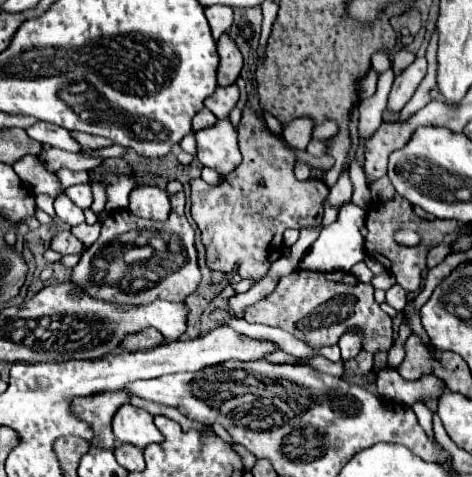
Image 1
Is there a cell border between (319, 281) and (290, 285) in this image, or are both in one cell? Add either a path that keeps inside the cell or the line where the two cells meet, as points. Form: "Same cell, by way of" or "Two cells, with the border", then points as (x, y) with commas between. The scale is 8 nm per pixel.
Same cell, by way of (296, 291)

